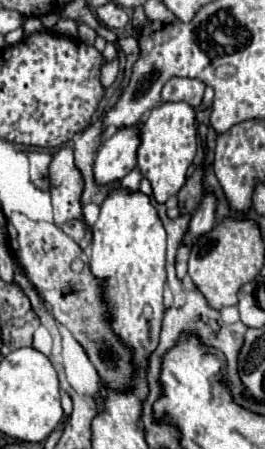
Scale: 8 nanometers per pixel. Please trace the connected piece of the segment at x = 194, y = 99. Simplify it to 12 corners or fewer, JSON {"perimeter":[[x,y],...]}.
{"perimeter":[[171,78],[163,102],[197,106],[205,84],[195,78]]}

